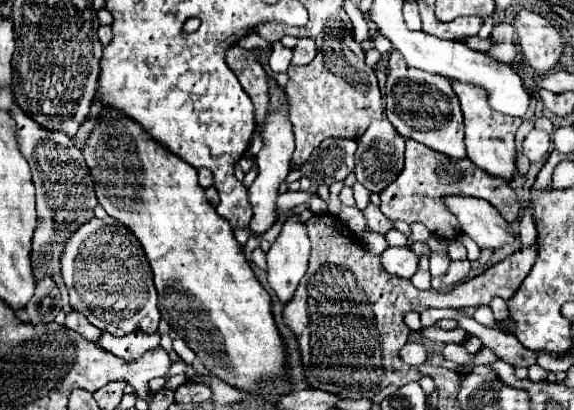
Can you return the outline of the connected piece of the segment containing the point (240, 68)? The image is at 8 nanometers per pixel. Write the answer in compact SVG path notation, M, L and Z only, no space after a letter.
M240 46L228 48L226 62L254 102L256 122L260 124L268 112L268 74L262 70L262 64L256 62L256 56Z

